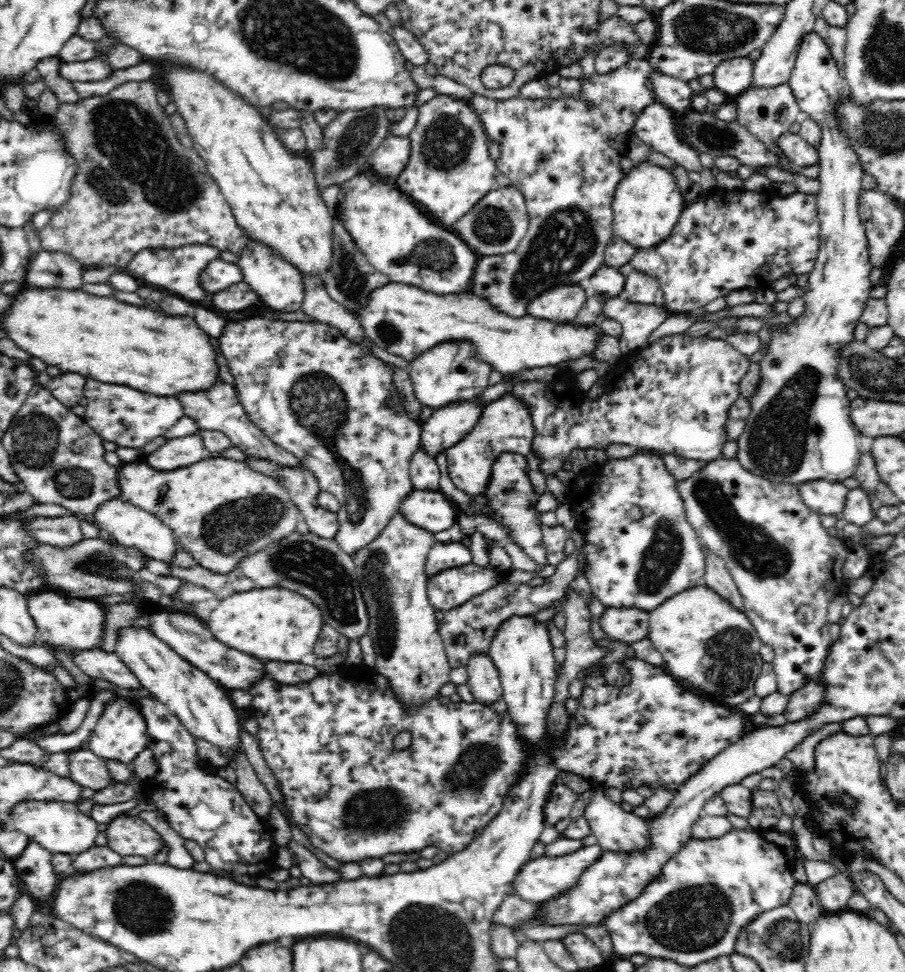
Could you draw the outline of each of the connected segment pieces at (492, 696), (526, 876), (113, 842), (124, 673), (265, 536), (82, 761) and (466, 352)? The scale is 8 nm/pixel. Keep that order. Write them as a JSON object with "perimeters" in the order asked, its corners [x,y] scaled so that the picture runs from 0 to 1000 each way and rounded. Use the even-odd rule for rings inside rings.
{"perimeters":[[[[540,674],[519,676],[516,691],[516,705],[526,723],[541,727],[556,720],[552,694]]],[[[659,867],[654,868],[654,870],[643,871],[641,874],[623,881],[606,881],[601,879],[588,884],[586,883],[575,893],[575,897],[570,899],[568,905],[566,905],[564,918],[575,922],[577,926],[588,929],[599,929],[603,928],[603,926],[610,926],[610,924],[614,924],[621,918],[625,918],[628,914],[632,914],[639,907],[641,899],[652,889],[656,889],[665,881],[665,877],[667,877],[667,873]]],[[[131,837],[115,849],[118,870],[133,881],[166,884],[182,864],[155,838]]],[[[51,665],[56,671],[71,670],[78,675],[84,685],[102,699],[115,699],[133,708],[146,710],[155,708],[155,702],[127,671],[116,671],[109,667],[97,670],[75,670],[72,667]]],[[[245,470],[221,473],[219,477],[197,481],[192,486],[170,484],[157,471],[146,476],[135,476],[130,479],[130,503],[135,514],[167,527],[194,547],[197,562],[218,574],[220,582],[243,591],[259,593],[267,574],[290,566],[298,558],[316,553],[327,545],[327,539],[334,533],[331,524],[309,496],[281,484],[272,474]]],[[[84,771],[76,774],[76,783],[78,799],[91,810],[108,815],[130,806],[122,799],[116,781],[99,771]]],[[[491,351],[480,358],[474,358],[463,367],[451,372],[450,380],[462,413],[469,418],[482,422],[495,419],[508,413],[528,410],[536,399],[539,399],[539,389],[544,378],[526,369],[524,357],[519,353]]]]}

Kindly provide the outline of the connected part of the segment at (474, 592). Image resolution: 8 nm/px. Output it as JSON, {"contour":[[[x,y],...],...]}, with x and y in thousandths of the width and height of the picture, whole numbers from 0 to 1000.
{"contour":[[[524,579],[491,584],[473,595],[472,610],[475,621],[484,628],[497,628],[537,609],[551,599],[552,590]]]}

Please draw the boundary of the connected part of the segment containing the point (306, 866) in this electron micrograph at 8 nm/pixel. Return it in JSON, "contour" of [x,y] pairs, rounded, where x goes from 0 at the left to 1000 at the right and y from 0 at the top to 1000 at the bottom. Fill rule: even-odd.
{"contour":[[[323,865],[319,874],[326,879],[325,885],[333,893],[334,901],[343,903],[345,909],[365,909],[378,905],[376,896],[362,892],[333,867]]]}

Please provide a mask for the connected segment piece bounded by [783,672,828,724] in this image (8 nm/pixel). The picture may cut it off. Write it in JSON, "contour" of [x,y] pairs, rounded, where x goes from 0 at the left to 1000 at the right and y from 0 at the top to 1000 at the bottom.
{"contour":[[[910,691],[882,708],[882,711],[872,717],[866,729],[870,744],[880,745],[895,741],[913,720],[913,710],[915,707],[910,703]]]}

